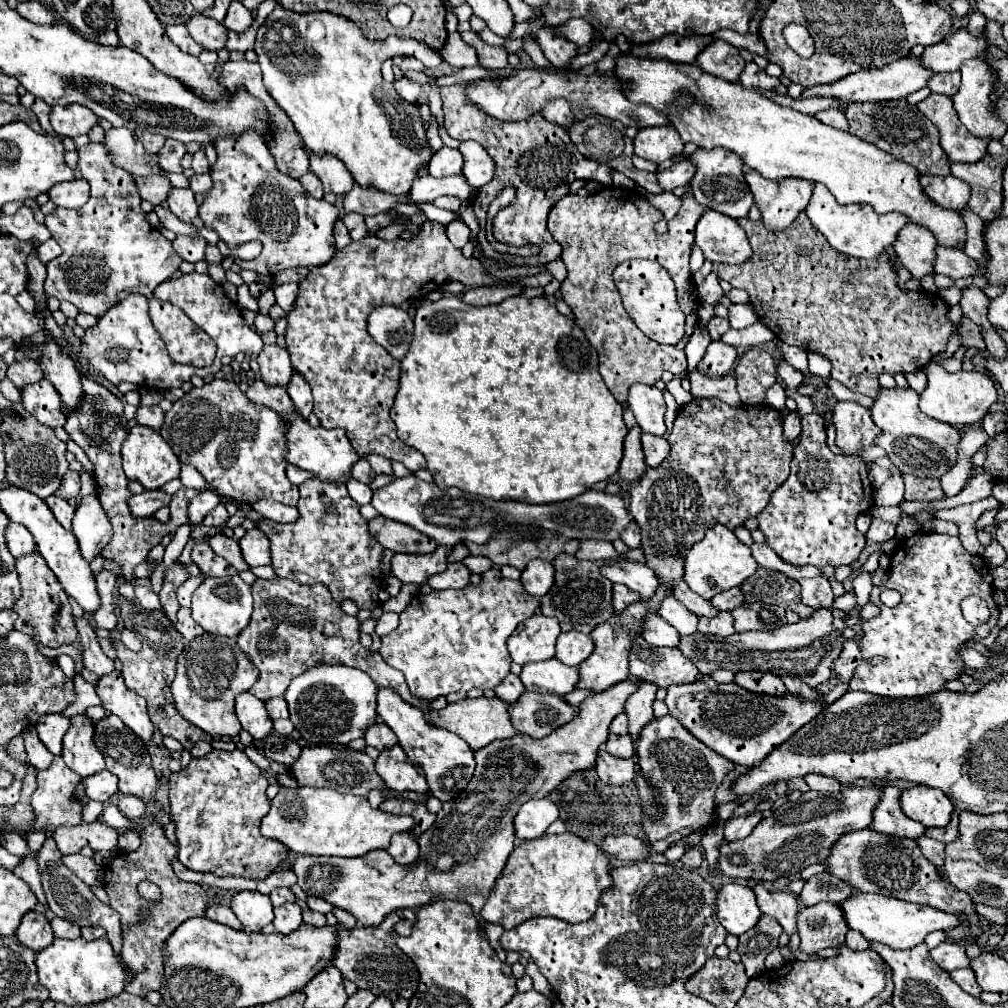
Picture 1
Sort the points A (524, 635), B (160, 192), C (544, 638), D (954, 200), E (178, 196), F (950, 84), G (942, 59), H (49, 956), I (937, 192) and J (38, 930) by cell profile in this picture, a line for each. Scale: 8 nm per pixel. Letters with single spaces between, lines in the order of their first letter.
A C
B
D I
E
F
G
H
J

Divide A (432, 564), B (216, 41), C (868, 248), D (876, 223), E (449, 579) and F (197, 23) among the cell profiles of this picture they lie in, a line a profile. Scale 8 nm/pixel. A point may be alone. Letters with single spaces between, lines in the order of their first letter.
A
B F
C D
E

